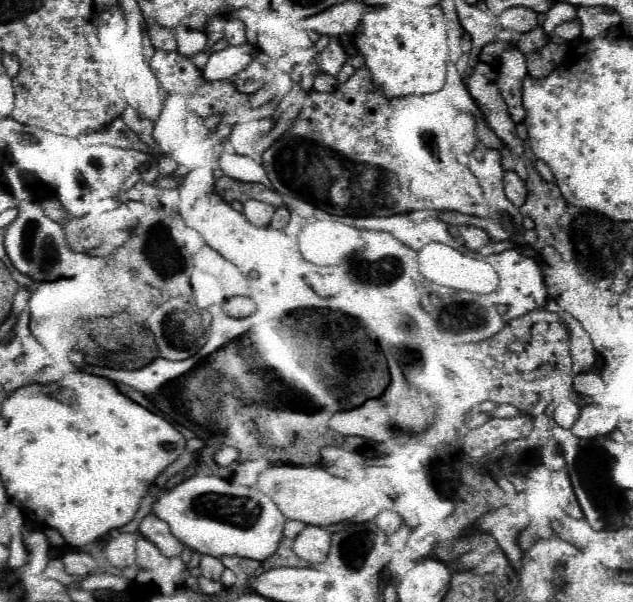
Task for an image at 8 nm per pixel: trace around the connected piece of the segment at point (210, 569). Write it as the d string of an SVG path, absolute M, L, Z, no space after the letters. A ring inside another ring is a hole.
M203 555L201 557L201 563L199 563L199 569L203 573L203 577L207 579L213 579L213 581L219 581L221 579L221 573L223 573L223 563L217 559L217 557L211 557L211 555Z

